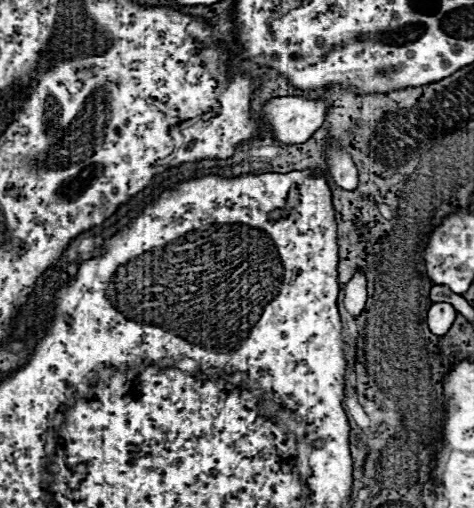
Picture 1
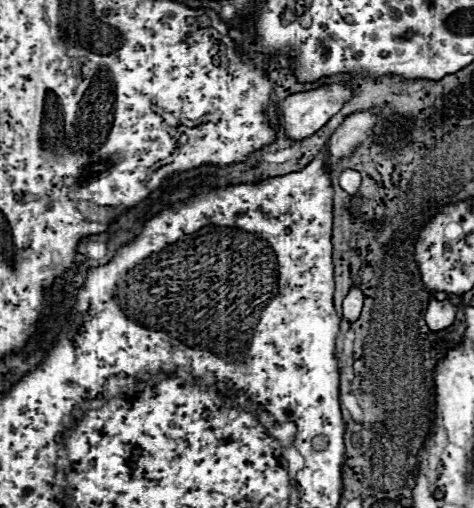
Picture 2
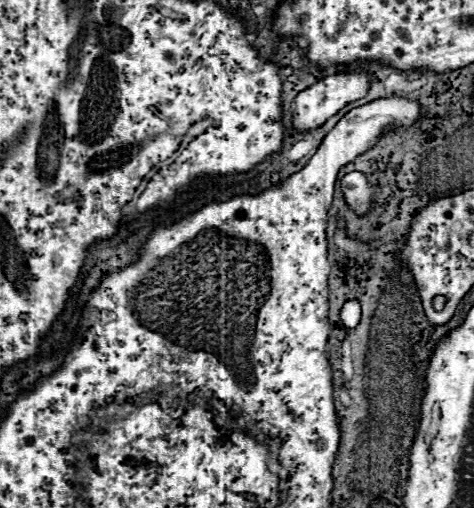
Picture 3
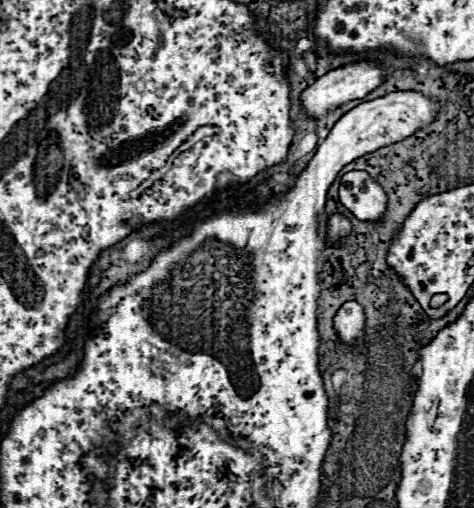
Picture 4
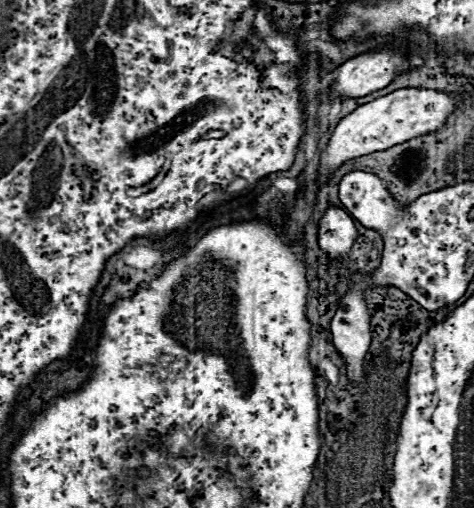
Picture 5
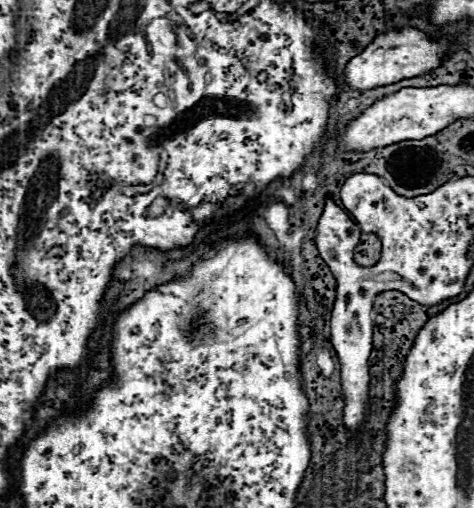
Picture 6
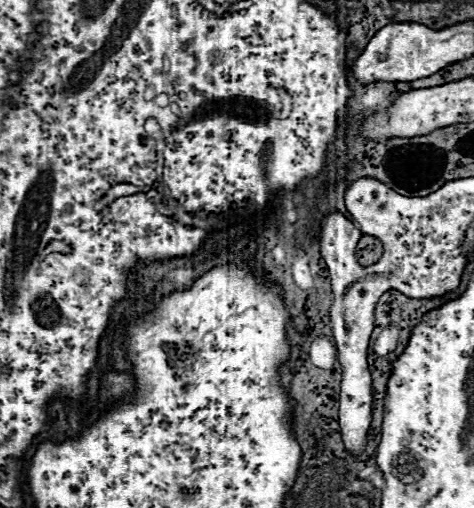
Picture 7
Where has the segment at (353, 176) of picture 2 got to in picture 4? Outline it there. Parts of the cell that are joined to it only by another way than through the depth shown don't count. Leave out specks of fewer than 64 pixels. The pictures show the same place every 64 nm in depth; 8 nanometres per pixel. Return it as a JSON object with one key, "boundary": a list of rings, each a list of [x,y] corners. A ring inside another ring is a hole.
{"boundary":[[[352,170],[340,180],[340,202],[364,222],[378,222],[386,214],[388,196],[368,172]]]}

